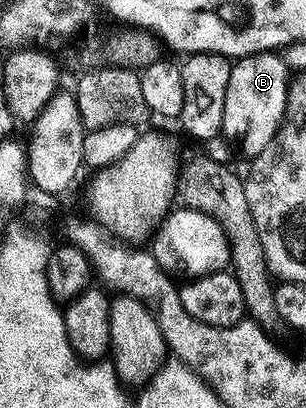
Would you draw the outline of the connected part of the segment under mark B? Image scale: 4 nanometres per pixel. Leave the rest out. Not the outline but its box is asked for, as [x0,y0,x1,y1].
[222,51,290,161]

